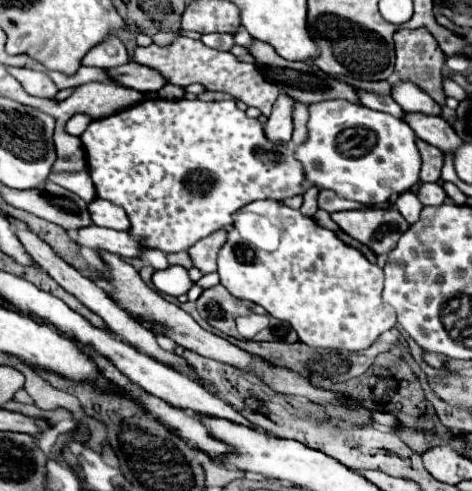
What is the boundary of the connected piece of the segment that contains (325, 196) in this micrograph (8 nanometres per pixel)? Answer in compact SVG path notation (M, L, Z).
M320 191L318 207L328 211L328 213L336 213L336 211L342 211L342 209L372 209L366 203L354 203L350 199L340 199L338 195L334 195L334 191Z

